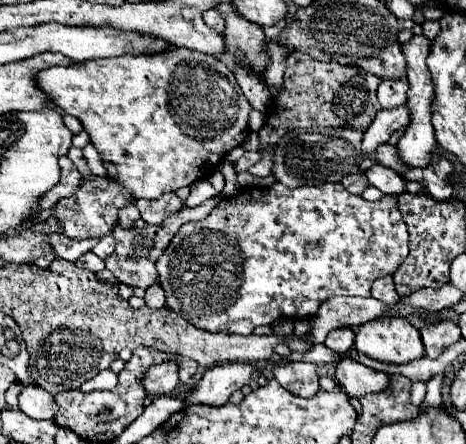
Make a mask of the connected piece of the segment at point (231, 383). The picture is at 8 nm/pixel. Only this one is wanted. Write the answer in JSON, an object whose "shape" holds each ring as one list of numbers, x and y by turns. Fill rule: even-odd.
{"shape":[[248,363,216,365,204,373,198,385,186,395,184,405,224,405,230,395,250,383,254,367]]}

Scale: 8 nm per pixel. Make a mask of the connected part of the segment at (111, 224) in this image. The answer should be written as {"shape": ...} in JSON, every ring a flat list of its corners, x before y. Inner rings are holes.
{"shape":[[108,175,102,177,84,177,78,191,66,199,60,199,56,207,52,209,52,215,58,219,62,233,70,239,98,239,106,233,110,233,118,223,118,211,126,207,126,203,132,203,134,195,122,187,116,179,110,179]]}

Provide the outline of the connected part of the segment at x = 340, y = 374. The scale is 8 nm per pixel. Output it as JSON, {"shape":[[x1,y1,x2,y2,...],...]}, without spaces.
{"shape":[[346,357,336,367,336,379,350,397,362,397,368,393,380,393,388,387,390,375,384,371,370,369,360,361]]}

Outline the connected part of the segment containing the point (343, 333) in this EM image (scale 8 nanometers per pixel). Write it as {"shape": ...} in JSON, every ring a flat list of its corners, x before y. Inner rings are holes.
{"shape":[[342,327,342,329,334,329,328,333,324,345,336,353,348,353,354,345,354,331,350,327]]}

